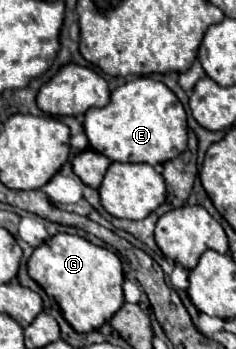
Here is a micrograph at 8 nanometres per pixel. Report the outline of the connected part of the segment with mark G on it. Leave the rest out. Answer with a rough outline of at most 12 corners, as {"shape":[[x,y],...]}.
{"shape":[[55,234],[27,260],[77,332],[123,306],[115,252]]}

